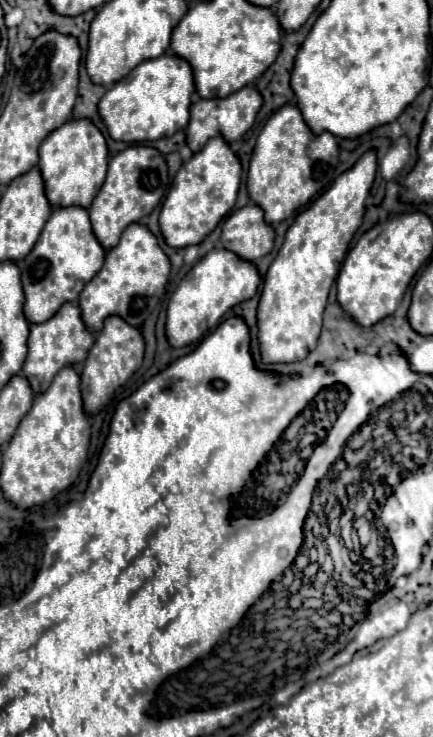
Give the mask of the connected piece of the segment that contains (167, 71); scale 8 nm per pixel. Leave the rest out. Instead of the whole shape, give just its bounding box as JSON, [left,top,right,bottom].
[98,52,196,142]

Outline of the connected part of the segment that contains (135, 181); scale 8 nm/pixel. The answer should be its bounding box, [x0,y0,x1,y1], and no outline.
[88,144,168,250]

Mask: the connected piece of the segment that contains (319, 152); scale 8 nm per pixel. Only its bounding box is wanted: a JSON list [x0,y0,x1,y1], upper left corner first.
[248,104,336,224]

